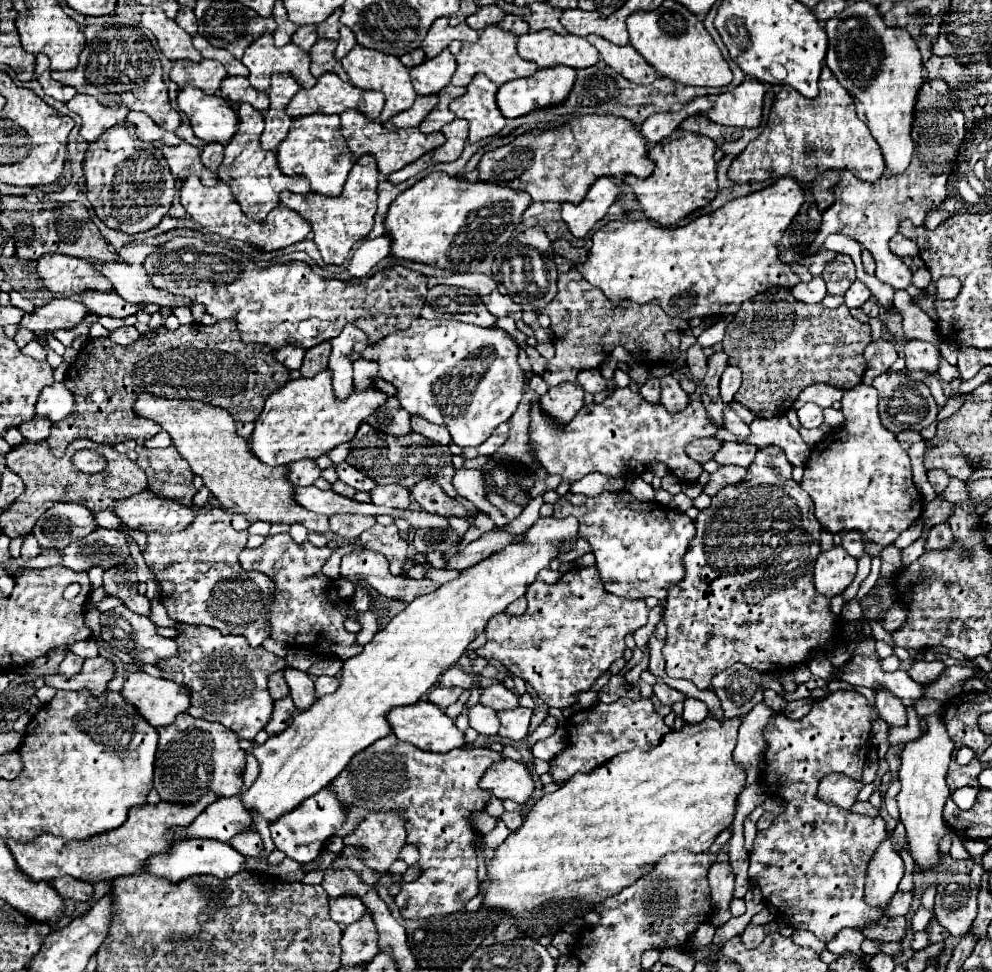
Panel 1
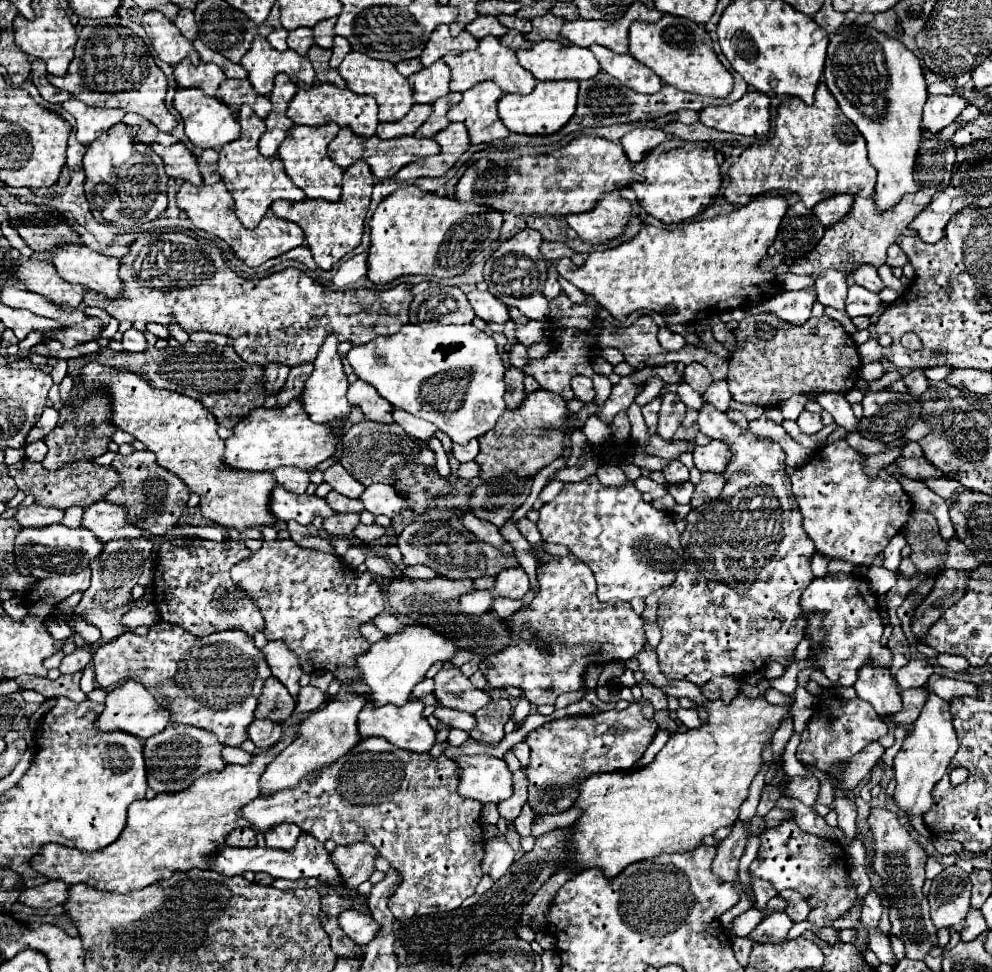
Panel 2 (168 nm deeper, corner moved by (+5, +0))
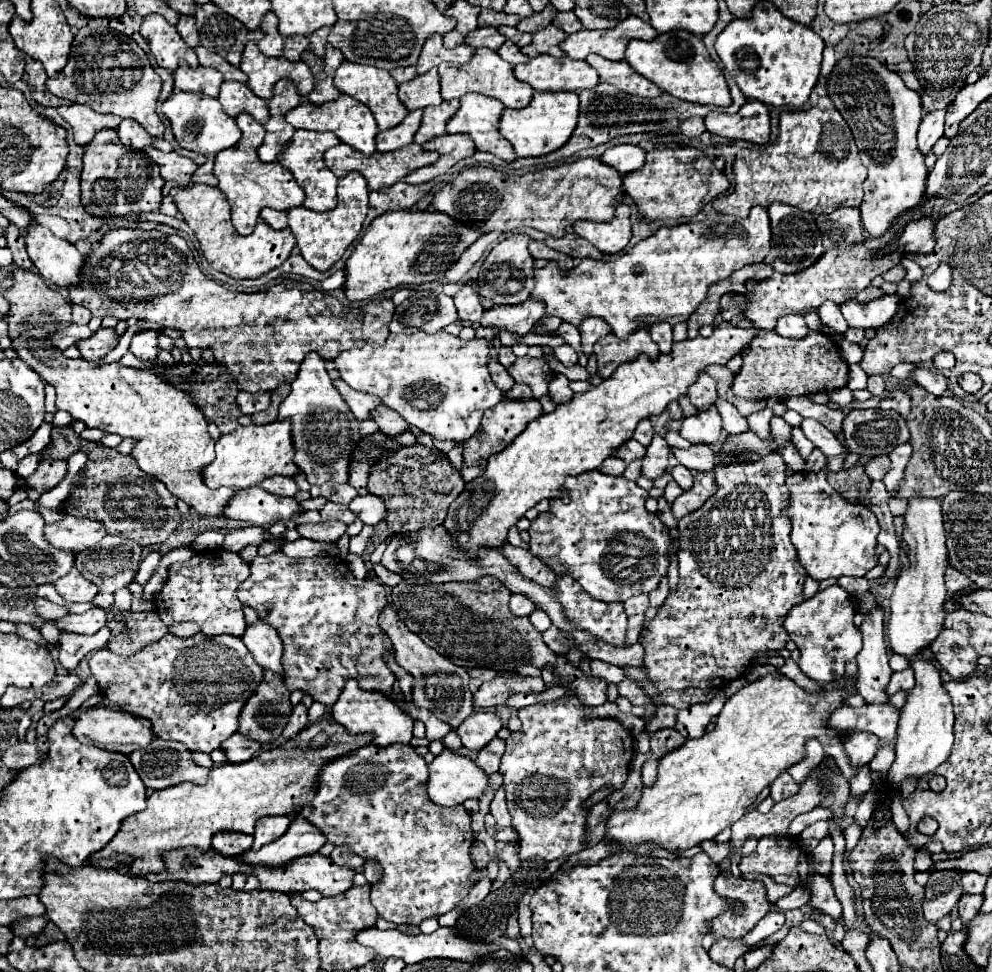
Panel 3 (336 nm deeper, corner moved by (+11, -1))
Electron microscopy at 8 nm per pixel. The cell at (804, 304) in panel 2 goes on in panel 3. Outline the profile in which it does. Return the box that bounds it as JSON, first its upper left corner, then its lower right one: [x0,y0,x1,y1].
[775,313,809,339]

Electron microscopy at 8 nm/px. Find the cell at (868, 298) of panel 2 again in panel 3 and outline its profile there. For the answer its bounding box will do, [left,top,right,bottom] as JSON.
[841,295,901,329]

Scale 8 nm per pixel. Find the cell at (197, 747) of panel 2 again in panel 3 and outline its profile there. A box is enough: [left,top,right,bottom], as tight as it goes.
[129,737,209,789]

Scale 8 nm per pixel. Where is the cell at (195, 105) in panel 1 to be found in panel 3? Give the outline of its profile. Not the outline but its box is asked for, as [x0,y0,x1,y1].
[161,91,241,155]

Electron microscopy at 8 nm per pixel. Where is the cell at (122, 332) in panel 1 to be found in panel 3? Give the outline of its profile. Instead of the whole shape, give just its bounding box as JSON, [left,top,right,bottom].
[129,331,159,359]

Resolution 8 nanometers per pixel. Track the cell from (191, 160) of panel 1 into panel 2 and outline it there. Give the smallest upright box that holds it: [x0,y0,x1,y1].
[151,142,203,186]

